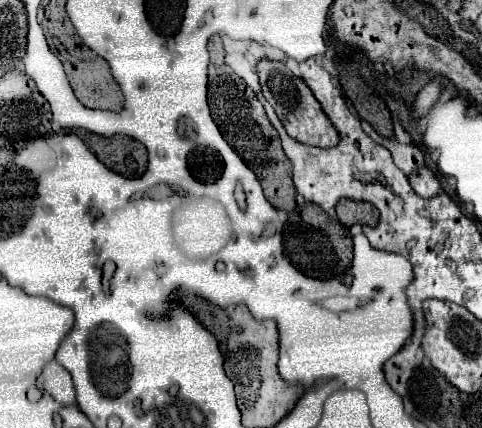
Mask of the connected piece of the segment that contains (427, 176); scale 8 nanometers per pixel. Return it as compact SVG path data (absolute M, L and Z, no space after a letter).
M426 166L418 168L416 172L412 172L408 176L408 182L414 188L414 192L418 196L422 196L422 198L432 198L432 196L436 196L440 192L440 182L438 182L436 174Z

